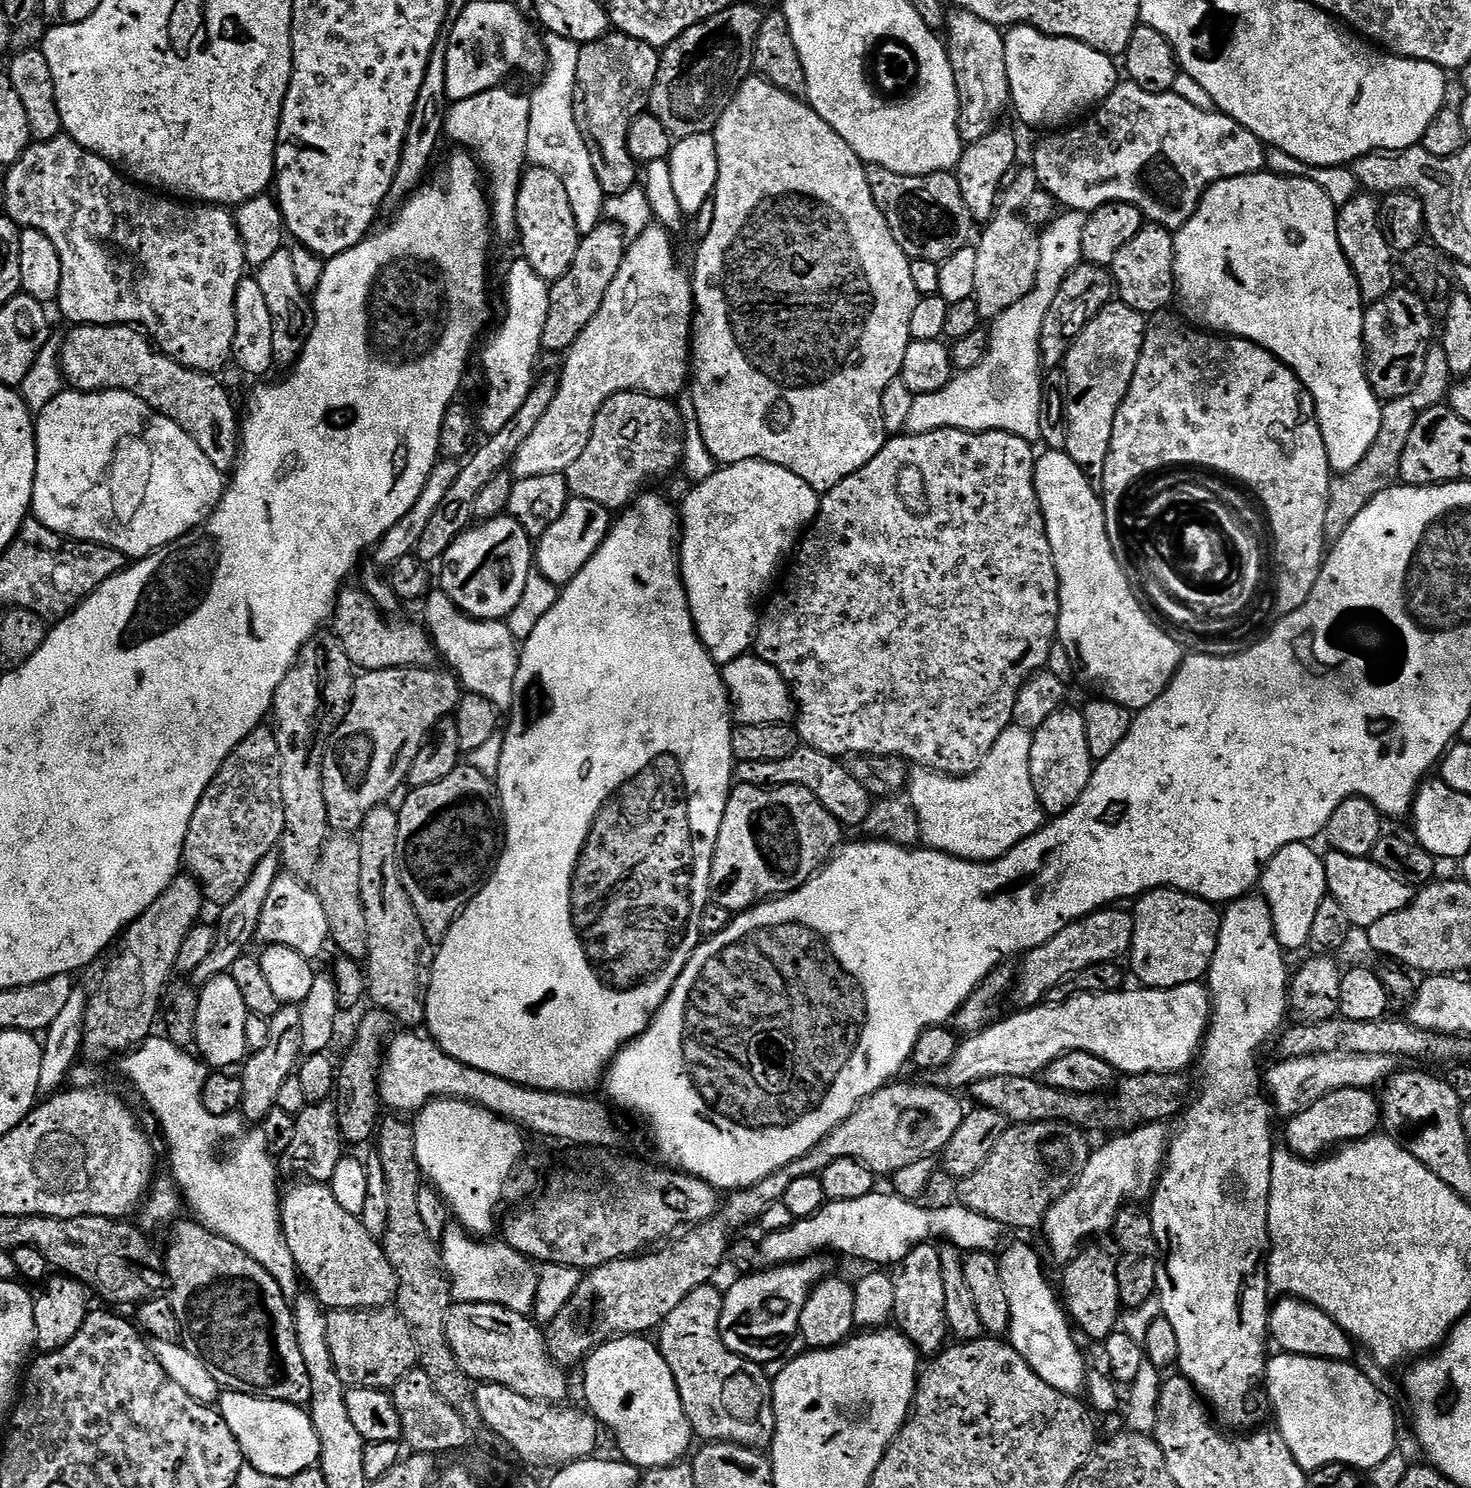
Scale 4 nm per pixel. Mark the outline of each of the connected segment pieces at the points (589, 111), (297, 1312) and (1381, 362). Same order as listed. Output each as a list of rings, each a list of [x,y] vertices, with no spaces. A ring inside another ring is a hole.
[[[609,34],[585,44],[578,54],[573,98],[575,117],[605,197],[626,194],[626,190],[637,187],[638,165],[628,149],[628,135],[632,123],[645,115],[658,78],[659,65],[660,52],[657,48],[645,40],[623,34]]]
[[[301,1291],[295,1300],[291,1301],[294,1330],[298,1334],[298,1350],[302,1350],[302,1358],[306,1362],[306,1370],[311,1380],[310,1418],[316,1429],[321,1445],[337,1458],[347,1458],[361,1455],[366,1442],[354,1427],[354,1422],[347,1413],[344,1393],[346,1386],[338,1378],[333,1355],[328,1345],[328,1317],[326,1309],[311,1291]]]
[[[1397,287],[1383,293],[1381,300],[1367,305],[1364,313],[1364,350],[1368,381],[1381,401],[1402,399],[1410,394],[1422,379],[1427,354],[1434,343],[1432,316],[1420,296]],[[1388,320],[1412,320],[1412,333],[1395,332]],[[1397,356],[1397,360],[1392,360]]]

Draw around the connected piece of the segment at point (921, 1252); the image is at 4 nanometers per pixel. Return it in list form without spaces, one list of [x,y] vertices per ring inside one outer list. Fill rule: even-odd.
[[[932,1242],[918,1245],[904,1261],[895,1266],[891,1278],[894,1282],[892,1314],[895,1327],[908,1337],[917,1353],[924,1355],[925,1352],[928,1358],[935,1357],[950,1340],[946,1318],[946,1294],[942,1286],[942,1266],[937,1245]]]

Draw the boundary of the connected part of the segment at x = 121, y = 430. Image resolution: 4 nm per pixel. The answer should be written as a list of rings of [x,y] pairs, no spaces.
[[[65,390],[56,395],[47,406],[39,409],[34,423],[36,425],[36,473],[30,512],[35,520],[42,522],[51,532],[56,532],[69,540],[86,544],[105,544],[129,558],[143,558],[200,527],[208,519],[212,509],[220,505],[220,500],[224,497],[225,473],[219,472],[214,462],[206,458],[202,446],[198,446],[198,442],[194,442],[194,438],[190,438],[190,434],[186,434],[182,426],[178,426],[162,413],[155,412],[149,404],[142,402],[142,398],[129,392]]]

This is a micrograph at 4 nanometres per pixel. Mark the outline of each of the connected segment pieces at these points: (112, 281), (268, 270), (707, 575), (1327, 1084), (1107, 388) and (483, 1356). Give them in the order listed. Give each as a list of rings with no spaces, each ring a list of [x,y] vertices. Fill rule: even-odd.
[[[66,134],[55,136],[53,140],[37,140],[29,143],[28,149],[20,155],[20,159],[15,164],[7,169],[7,172],[8,177],[3,177],[2,180],[6,186],[6,214],[14,223],[19,224],[21,229],[33,228],[46,234],[46,238],[54,242],[54,250],[58,250],[58,258],[62,262],[62,286],[58,305],[60,304],[60,312],[66,319],[73,320],[71,323],[76,326],[82,324],[139,326],[151,337],[155,347],[165,356],[178,362],[183,368],[193,368],[195,372],[220,374],[220,371],[230,364],[236,329],[236,287],[240,285],[241,280],[245,279],[246,261],[235,215],[227,207],[193,206],[191,203],[177,202],[167,195],[157,194],[125,178],[107,160],[102,159],[101,156],[95,156],[92,152],[87,152]]]
[[[285,246],[273,254],[269,261],[259,265],[255,273],[258,286],[262,286],[262,294],[266,294],[266,306],[270,306],[270,314],[274,322],[274,361],[277,365],[295,365],[304,352],[306,342],[312,333],[314,323],[314,304],[309,293],[298,286],[298,277],[294,274],[294,258],[292,248]]]
[[[747,460],[721,467],[693,488],[696,489],[684,500],[684,509],[681,507],[678,512],[680,576],[684,579],[688,609],[692,611],[696,633],[717,665],[723,666],[734,662],[753,647],[758,635],[758,609],[769,595],[768,587],[776,571],[785,567],[820,511],[820,496],[809,484],[802,482],[798,474],[761,460]]]
[[[1372,1054],[1366,1056],[1307,1056],[1290,1060],[1277,1059],[1276,1065],[1266,1072],[1266,1092],[1270,1103],[1284,1118],[1297,1116],[1314,1102],[1326,1098],[1332,1092],[1347,1088],[1375,1089],[1383,1085],[1397,1071],[1398,1064],[1391,1056]]]
[[[1109,302],[1086,325],[1082,334],[1078,334],[1062,365],[1064,380],[1068,383],[1068,437],[1062,448],[1068,453],[1068,459],[1093,482],[1104,478],[1106,454],[1114,434],[1114,418],[1138,366],[1145,323],[1145,313],[1135,312],[1119,302]]]
[[[453,1303],[445,1319],[445,1336],[458,1366],[470,1381],[500,1384],[524,1399],[563,1405],[568,1396],[569,1373],[552,1361],[543,1331],[528,1334],[532,1323],[525,1313],[511,1312],[497,1304]]]

